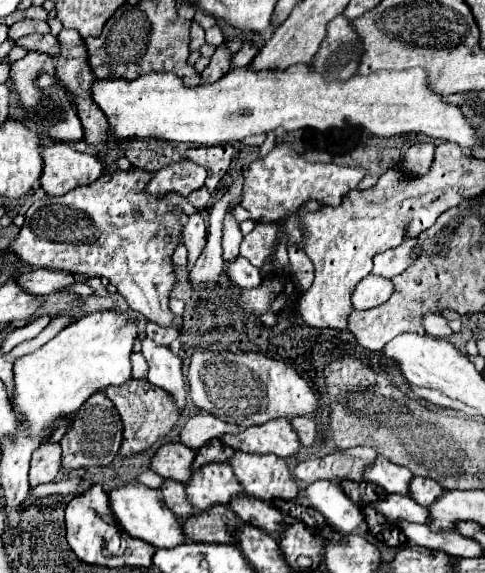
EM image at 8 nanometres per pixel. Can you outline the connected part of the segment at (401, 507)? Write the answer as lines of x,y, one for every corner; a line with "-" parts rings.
390,493
384,499
378,499
372,503
378,513
388,517
390,521
414,521
414,523
428,523
428,513
426,507
418,505
412,497
408,495
398,495

